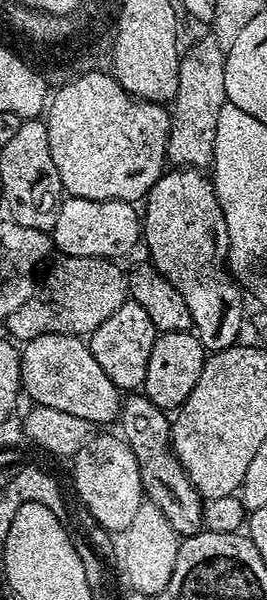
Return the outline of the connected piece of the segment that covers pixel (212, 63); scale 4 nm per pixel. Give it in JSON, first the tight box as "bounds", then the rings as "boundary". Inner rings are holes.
{"bounds":[165,34,226,170],"boundary":[[[206,34],[189,49],[184,49],[179,66],[179,86],[171,101],[169,137],[165,155],[170,165],[205,170],[212,165],[215,150],[215,126],[219,126],[219,110],[226,104],[223,74],[225,53],[212,34]]]}

